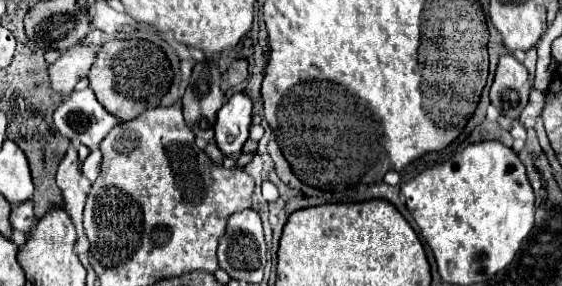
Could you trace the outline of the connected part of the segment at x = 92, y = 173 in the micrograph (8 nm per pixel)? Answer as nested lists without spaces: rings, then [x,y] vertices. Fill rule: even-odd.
[[[93,149],[89,157],[83,161],[83,175],[93,183],[99,175],[99,167],[101,167],[101,151]]]

